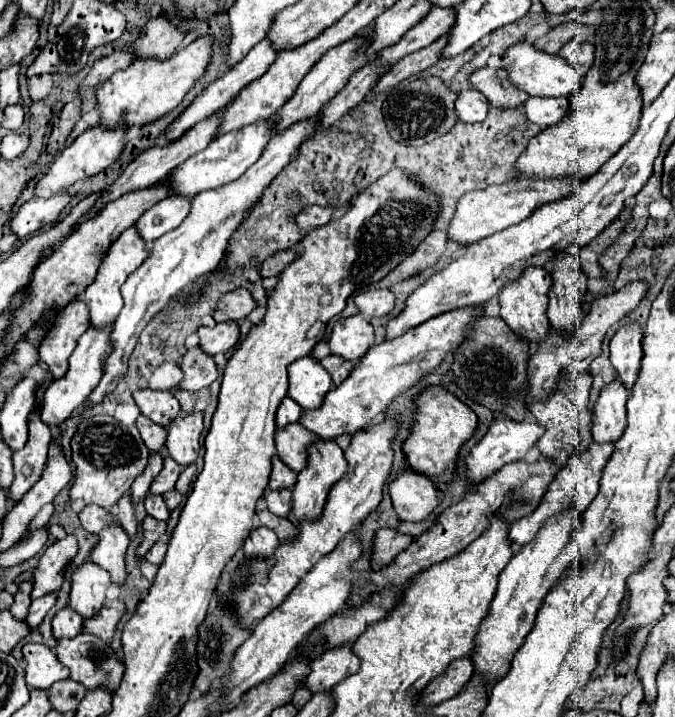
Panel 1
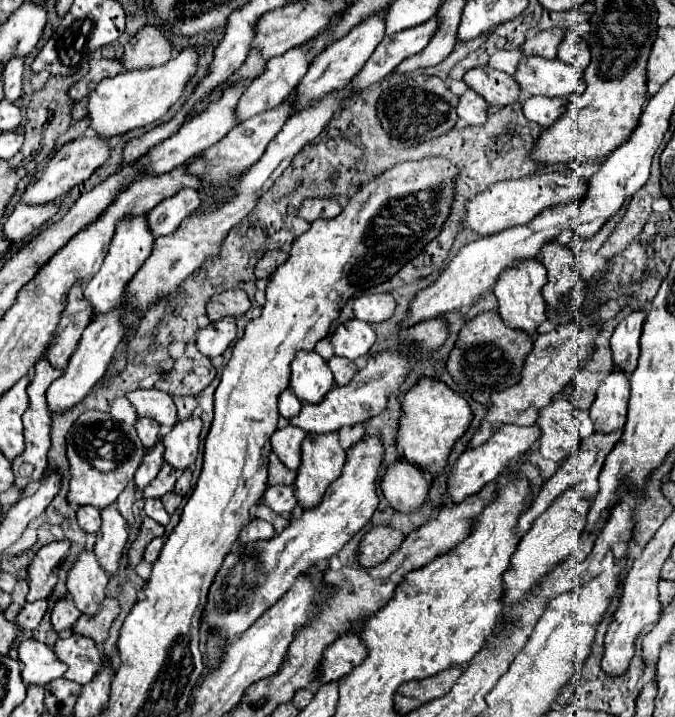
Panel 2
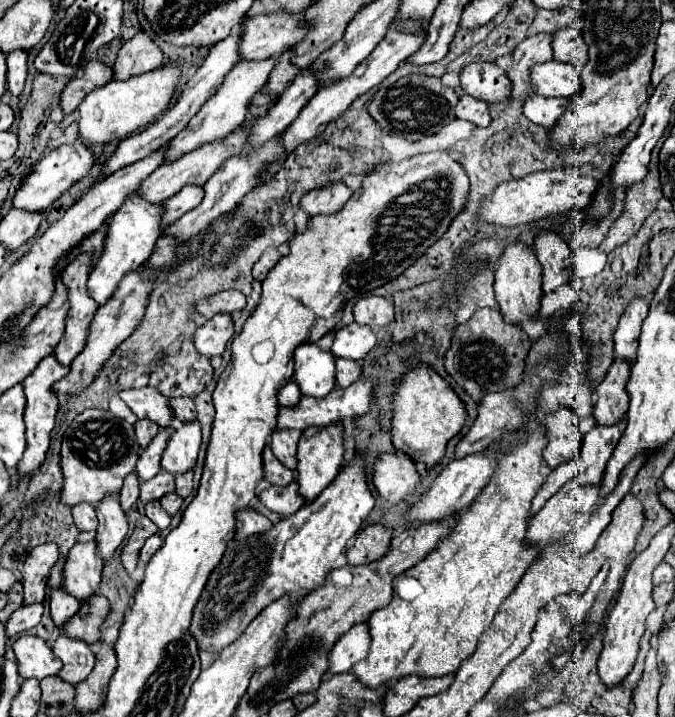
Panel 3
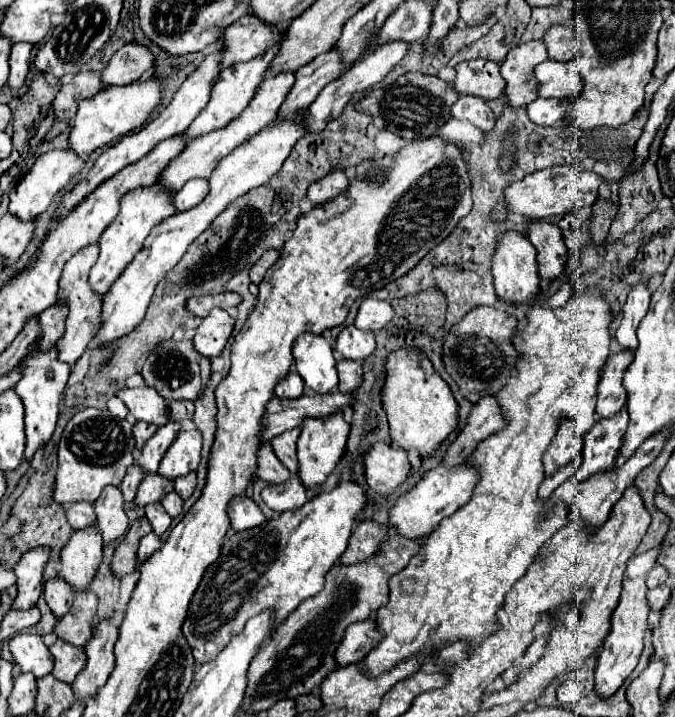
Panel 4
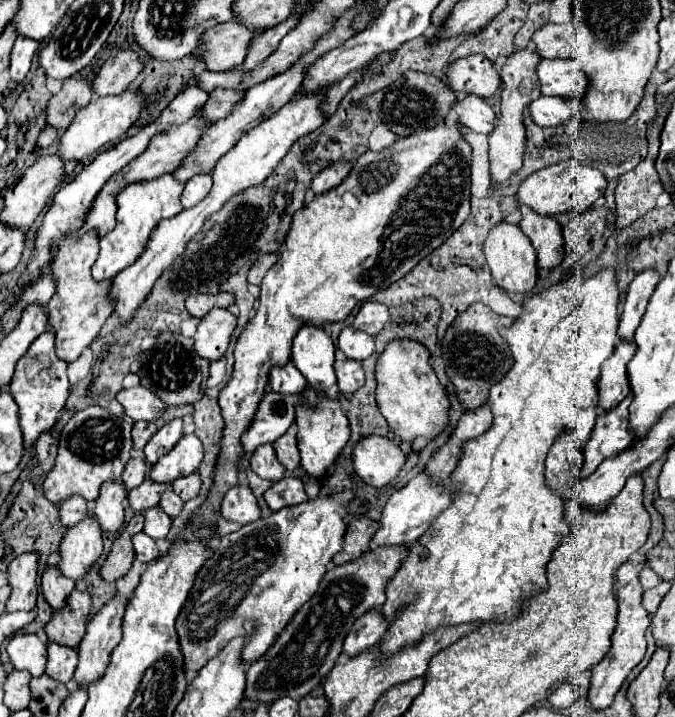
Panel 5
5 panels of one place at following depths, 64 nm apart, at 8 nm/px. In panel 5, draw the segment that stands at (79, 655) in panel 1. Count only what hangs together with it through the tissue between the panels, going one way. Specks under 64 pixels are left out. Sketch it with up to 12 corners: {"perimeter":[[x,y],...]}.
{"perimeter":[[48,644],[46,674],[68,684],[78,664],[78,652]]}

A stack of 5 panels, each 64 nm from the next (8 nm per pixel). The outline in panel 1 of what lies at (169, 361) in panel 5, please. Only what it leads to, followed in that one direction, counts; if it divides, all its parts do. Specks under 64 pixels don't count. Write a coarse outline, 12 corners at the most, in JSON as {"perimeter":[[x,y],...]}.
{"perimeter":[[198,346],[178,362],[178,390],[198,392],[218,378],[212,356]]}

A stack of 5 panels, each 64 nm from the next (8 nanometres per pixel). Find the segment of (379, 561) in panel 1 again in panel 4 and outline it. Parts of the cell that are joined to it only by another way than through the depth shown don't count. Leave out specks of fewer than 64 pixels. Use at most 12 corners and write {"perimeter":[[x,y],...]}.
{"perimeter":[[356,524],[340,564],[368,560],[386,540],[386,526]]}

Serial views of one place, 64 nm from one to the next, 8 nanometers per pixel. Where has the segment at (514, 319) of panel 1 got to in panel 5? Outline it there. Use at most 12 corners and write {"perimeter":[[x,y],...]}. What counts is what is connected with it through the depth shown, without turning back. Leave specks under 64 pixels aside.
{"perimeter":[[520,226],[490,228],[484,256],[496,286],[530,292],[536,252]]}

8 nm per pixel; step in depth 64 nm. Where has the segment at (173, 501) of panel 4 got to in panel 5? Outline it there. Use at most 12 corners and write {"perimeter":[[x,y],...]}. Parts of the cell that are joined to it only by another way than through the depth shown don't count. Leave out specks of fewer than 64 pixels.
{"perimeter":[[172,490],[160,498],[162,508],[170,518],[180,514],[184,502]]}

